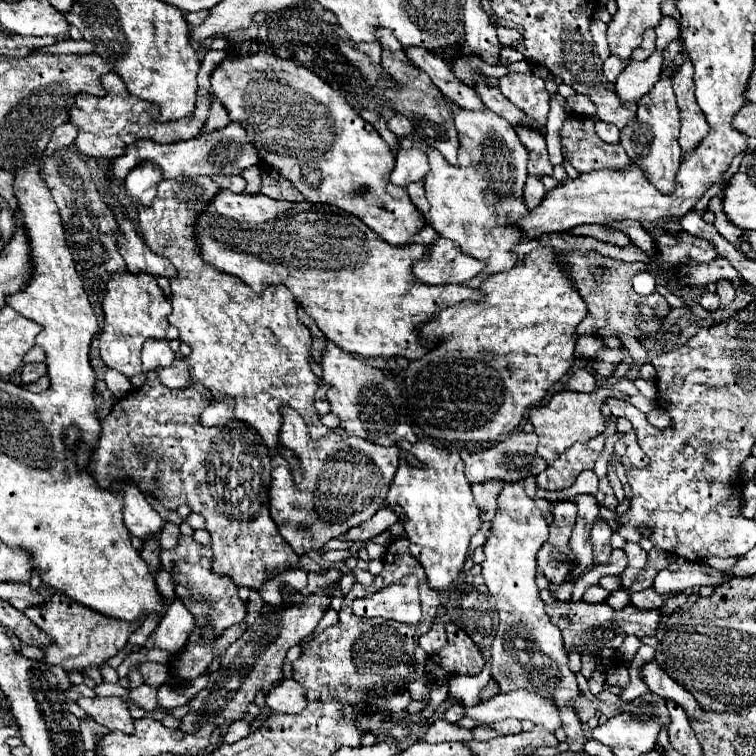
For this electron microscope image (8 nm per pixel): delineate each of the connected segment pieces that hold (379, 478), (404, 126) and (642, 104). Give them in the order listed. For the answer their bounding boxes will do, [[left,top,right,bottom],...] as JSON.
[[269,407,419,557],[387,113,413,137],[621,81,681,193]]

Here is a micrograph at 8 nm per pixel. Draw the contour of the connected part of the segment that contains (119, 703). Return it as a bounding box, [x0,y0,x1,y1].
[77,697,133,733]

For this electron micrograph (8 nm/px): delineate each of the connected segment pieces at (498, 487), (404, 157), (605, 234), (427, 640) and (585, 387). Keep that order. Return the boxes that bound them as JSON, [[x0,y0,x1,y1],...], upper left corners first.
[[471,481,507,521],[391,149,429,187],[569,225,631,245],[419,619,447,655],[565,369,597,391]]

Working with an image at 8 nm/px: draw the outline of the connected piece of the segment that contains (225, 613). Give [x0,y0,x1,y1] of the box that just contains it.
[161,536,247,635]

